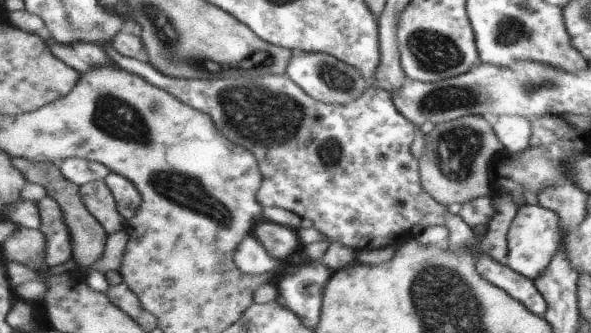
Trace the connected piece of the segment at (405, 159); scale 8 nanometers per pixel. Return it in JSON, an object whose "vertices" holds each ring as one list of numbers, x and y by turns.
{"vertices":[[113,41,102,46,117,67,143,76,179,101,185,101,187,105,210,114,217,129,231,137,231,141,239,141,240,146,247,145,245,148,259,157,258,165,263,165,263,189,258,189,258,192,263,208,276,207,292,211,301,219,313,221,314,227,324,233,328,241,339,242,359,252,395,246,399,241,417,238,432,225,443,225,448,229,447,242,451,250,469,256,473,268,485,280,511,294,531,313,543,317,546,301,537,291,534,281,483,253,479,247,478,232,459,216,450,216,446,205,435,201,422,190,417,177,417,157,411,155,414,125,395,109,393,101,382,89,371,86,359,99,342,107,341,104,326,104,312,98,287,74,261,78,174,78,161,73,149,61,143,63,121,55,113,47]]}

